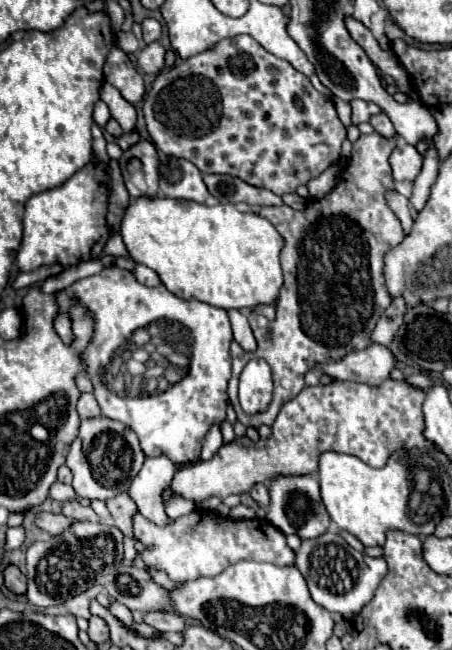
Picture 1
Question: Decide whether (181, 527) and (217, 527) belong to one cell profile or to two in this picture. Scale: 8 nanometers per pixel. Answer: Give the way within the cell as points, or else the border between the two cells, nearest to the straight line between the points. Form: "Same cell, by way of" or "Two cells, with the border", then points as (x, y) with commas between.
Same cell, by way of (199, 529)

